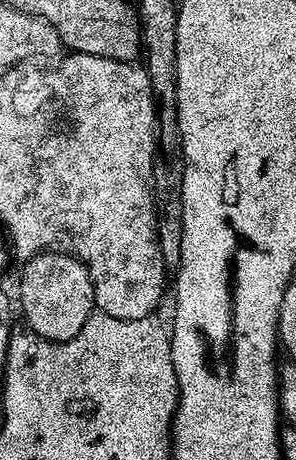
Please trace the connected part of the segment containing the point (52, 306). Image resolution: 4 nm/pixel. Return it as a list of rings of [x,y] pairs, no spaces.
[[[58,250],[41,251],[25,260],[21,264],[22,280],[18,283],[18,299],[22,302],[25,326],[53,343],[76,337],[96,310],[94,286],[86,264],[65,250]]]

